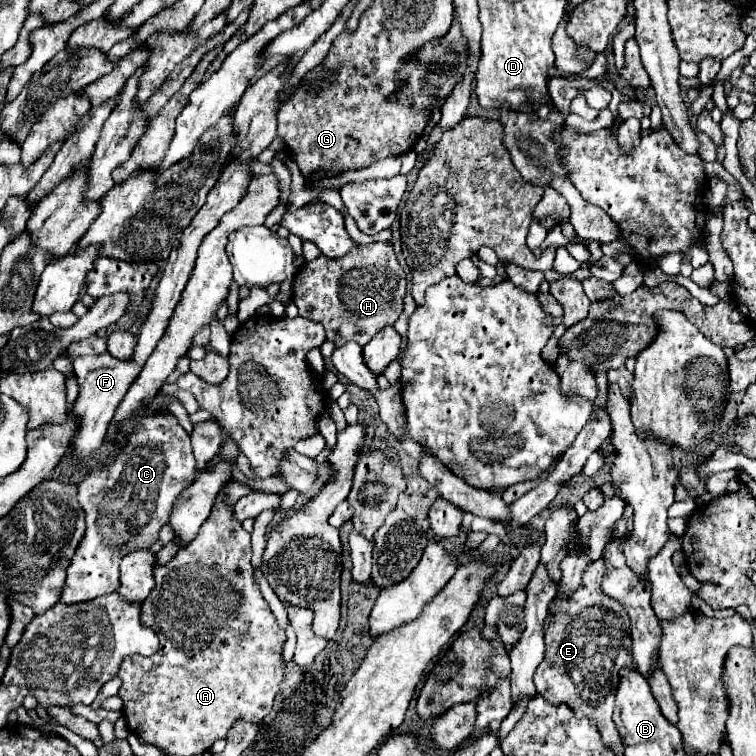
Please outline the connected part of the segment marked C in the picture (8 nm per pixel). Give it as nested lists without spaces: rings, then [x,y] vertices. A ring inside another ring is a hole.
[[[169,411],[141,417],[119,451],[111,463],[87,471],[77,485],[77,501],[87,515],[87,531],[67,567],[61,603],[73,605],[115,593],[121,585],[121,559],[131,551],[149,549],[159,539],[159,529],[169,521],[175,499],[197,477],[189,435]]]

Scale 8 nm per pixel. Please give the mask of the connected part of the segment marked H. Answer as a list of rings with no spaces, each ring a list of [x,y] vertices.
[[[369,243],[369,245],[353,247],[353,251],[349,251],[349,255],[343,255],[341,259],[329,259],[321,255],[313,261],[305,261],[293,279],[293,303],[297,305],[301,317],[309,321],[317,321],[325,327],[327,339],[333,341],[335,347],[341,347],[347,341],[355,341],[363,347],[383,327],[393,325],[397,321],[397,317],[403,311],[405,289],[407,289],[405,271],[401,269],[395,257],[393,245],[391,243]]]

